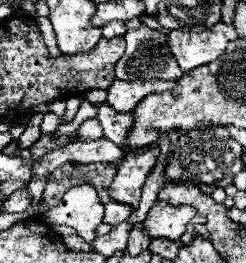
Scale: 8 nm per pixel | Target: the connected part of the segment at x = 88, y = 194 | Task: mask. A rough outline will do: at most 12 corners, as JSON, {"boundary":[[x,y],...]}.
{"boundary":[[70,188],[44,214],[48,226],[70,226],[86,242],[104,218],[96,190]]}

